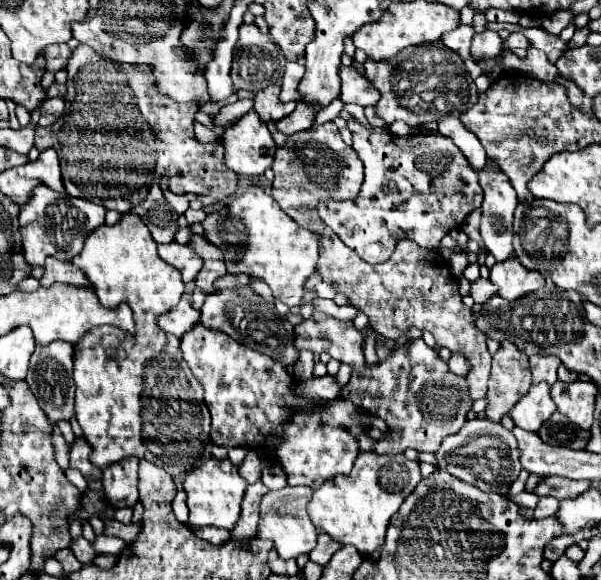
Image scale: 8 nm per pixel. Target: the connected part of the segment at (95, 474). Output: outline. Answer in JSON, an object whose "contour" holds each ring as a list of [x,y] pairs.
{"contour":[[[78,438],[72,446],[72,452],[70,452],[70,468],[78,470],[88,482],[90,480],[100,480],[102,478],[102,470],[96,468],[88,458],[90,458],[90,444],[86,444],[84,438]]]}

